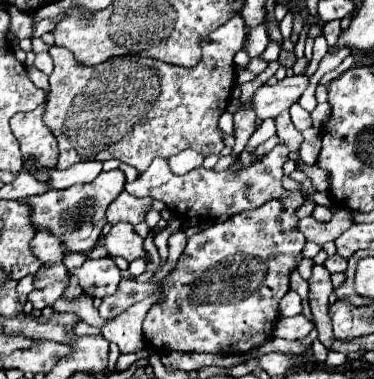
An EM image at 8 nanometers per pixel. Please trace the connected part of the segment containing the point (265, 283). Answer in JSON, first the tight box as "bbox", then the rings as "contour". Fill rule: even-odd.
{"bbox":[143,191,305,353],"contour":[[[287,191],[285,197],[273,199],[249,213],[237,213],[223,223],[213,223],[201,233],[189,237],[177,269],[161,283],[165,291],[161,301],[151,307],[143,321],[143,333],[149,345],[157,351],[185,353],[247,353],[271,339],[277,319],[277,305],[289,291],[289,275],[303,259],[301,251],[305,237],[297,229],[299,217],[295,211],[305,203],[301,191]]]}

